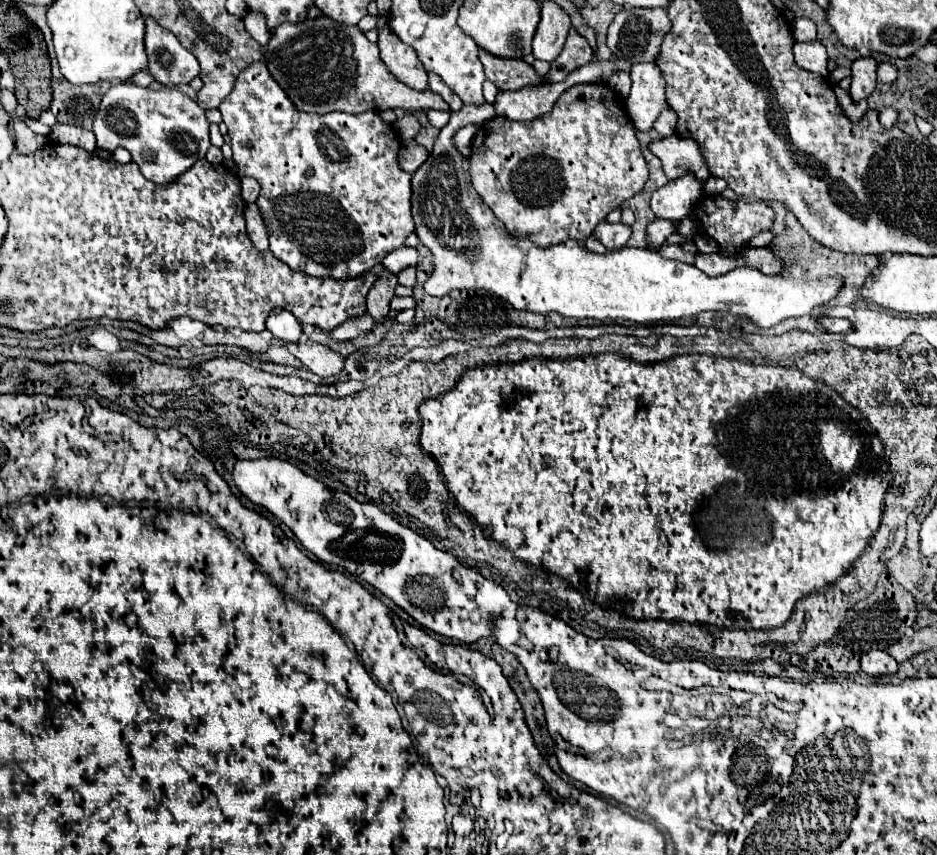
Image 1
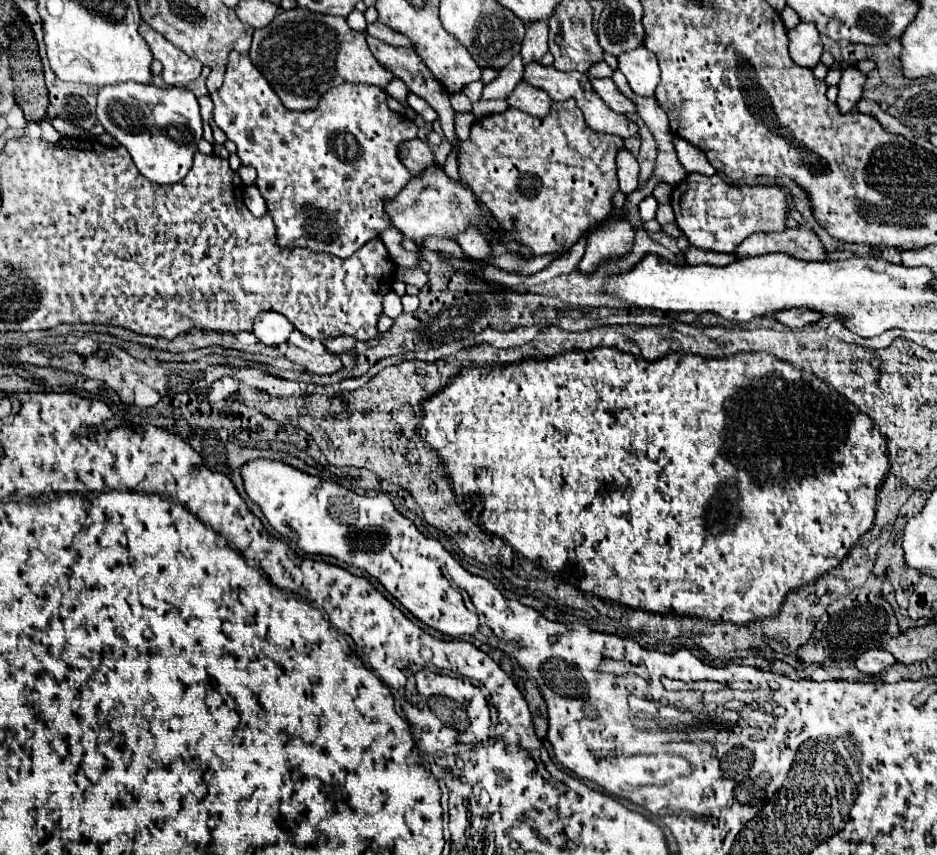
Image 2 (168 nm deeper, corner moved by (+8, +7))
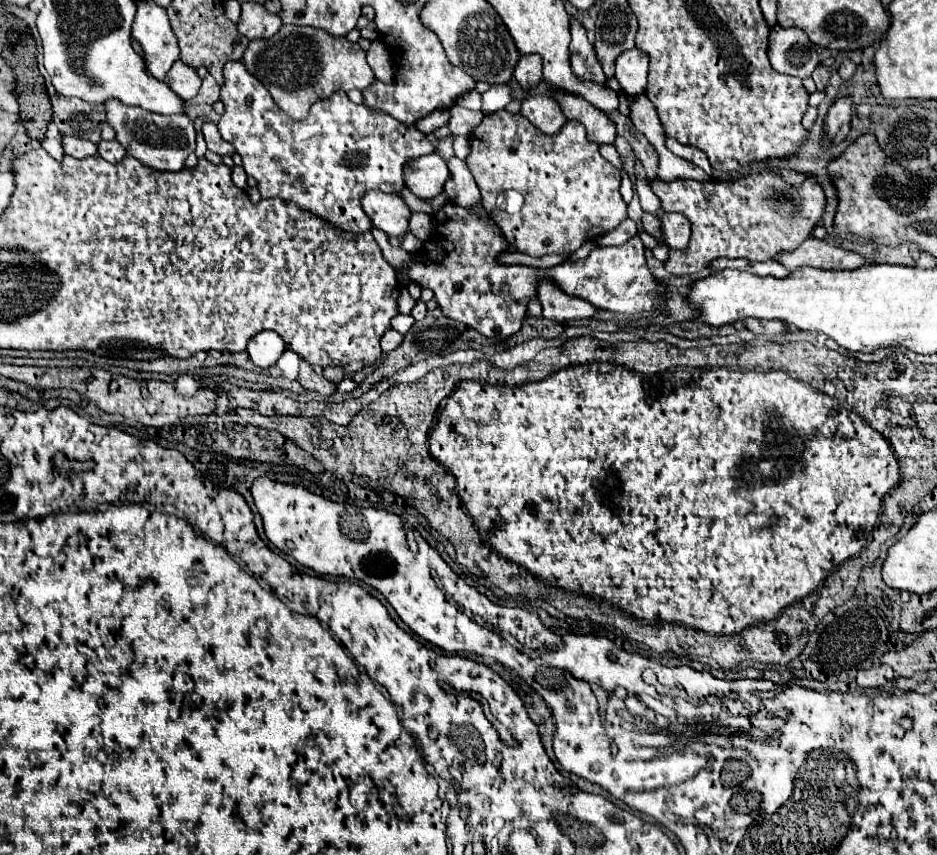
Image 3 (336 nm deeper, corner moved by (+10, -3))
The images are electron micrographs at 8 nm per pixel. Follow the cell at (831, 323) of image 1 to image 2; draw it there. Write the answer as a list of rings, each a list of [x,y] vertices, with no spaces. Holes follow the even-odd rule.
[[[791,308],[789,311],[783,311],[783,313],[775,315],[777,321],[781,321],[783,325],[787,325],[791,329],[801,329],[819,321],[822,317],[823,315],[820,312],[806,308]]]

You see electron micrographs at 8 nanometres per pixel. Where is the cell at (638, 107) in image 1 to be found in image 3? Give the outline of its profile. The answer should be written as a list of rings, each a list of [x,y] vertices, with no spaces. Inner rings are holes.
[[[633,47],[633,49],[623,51],[617,57],[615,67],[617,67],[615,79],[619,81],[619,85],[623,87],[625,93],[629,93],[629,95],[641,95],[641,93],[645,93],[649,57],[641,49]]]

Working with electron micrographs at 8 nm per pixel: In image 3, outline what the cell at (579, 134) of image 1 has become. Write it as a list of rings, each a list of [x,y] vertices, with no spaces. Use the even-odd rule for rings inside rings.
[[[505,109],[489,113],[483,117],[479,127],[471,133],[471,155],[467,157],[467,167],[471,169],[475,183],[483,197],[483,207],[499,229],[503,229],[513,251],[521,251],[533,257],[553,255],[553,253],[573,253],[581,247],[583,241],[599,239],[603,233],[615,229],[623,219],[627,219],[627,203],[619,193],[621,175],[619,171],[601,157],[599,145],[591,143],[585,137],[585,127],[579,121],[569,121],[565,129],[557,135],[545,135],[535,129],[521,113],[513,115]],[[515,189],[525,197],[521,215],[507,215],[499,211],[495,199],[499,191]]]

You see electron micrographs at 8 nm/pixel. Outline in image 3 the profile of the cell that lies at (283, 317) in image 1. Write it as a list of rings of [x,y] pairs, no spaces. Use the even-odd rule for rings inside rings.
[[[269,331],[269,333],[257,333],[247,343],[249,359],[257,367],[261,367],[261,369],[275,365],[277,359],[283,355],[283,351],[285,351],[285,343],[273,331]]]

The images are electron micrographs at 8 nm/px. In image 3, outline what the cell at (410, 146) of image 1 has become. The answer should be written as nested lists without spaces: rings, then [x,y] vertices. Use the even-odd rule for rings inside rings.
[[[437,153],[417,157],[405,165],[405,185],[423,201],[431,201],[433,197],[441,195],[447,177],[447,163]]]

